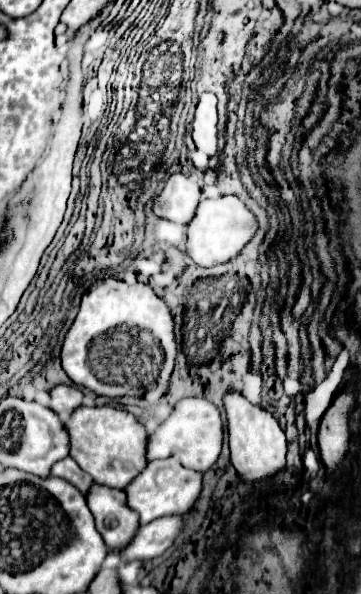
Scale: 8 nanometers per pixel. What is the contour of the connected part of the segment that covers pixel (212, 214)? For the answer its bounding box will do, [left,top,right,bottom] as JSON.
[186,196,258,266]

